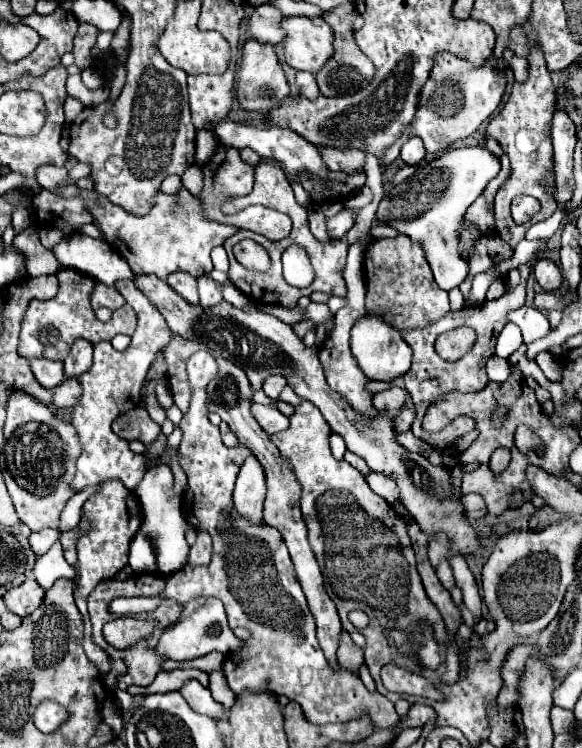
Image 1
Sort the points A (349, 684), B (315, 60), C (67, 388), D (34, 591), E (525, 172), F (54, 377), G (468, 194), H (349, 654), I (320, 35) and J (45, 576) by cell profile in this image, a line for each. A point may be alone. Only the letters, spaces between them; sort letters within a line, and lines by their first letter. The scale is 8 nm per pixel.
A
B I
C
D
E
F
G
H
J

